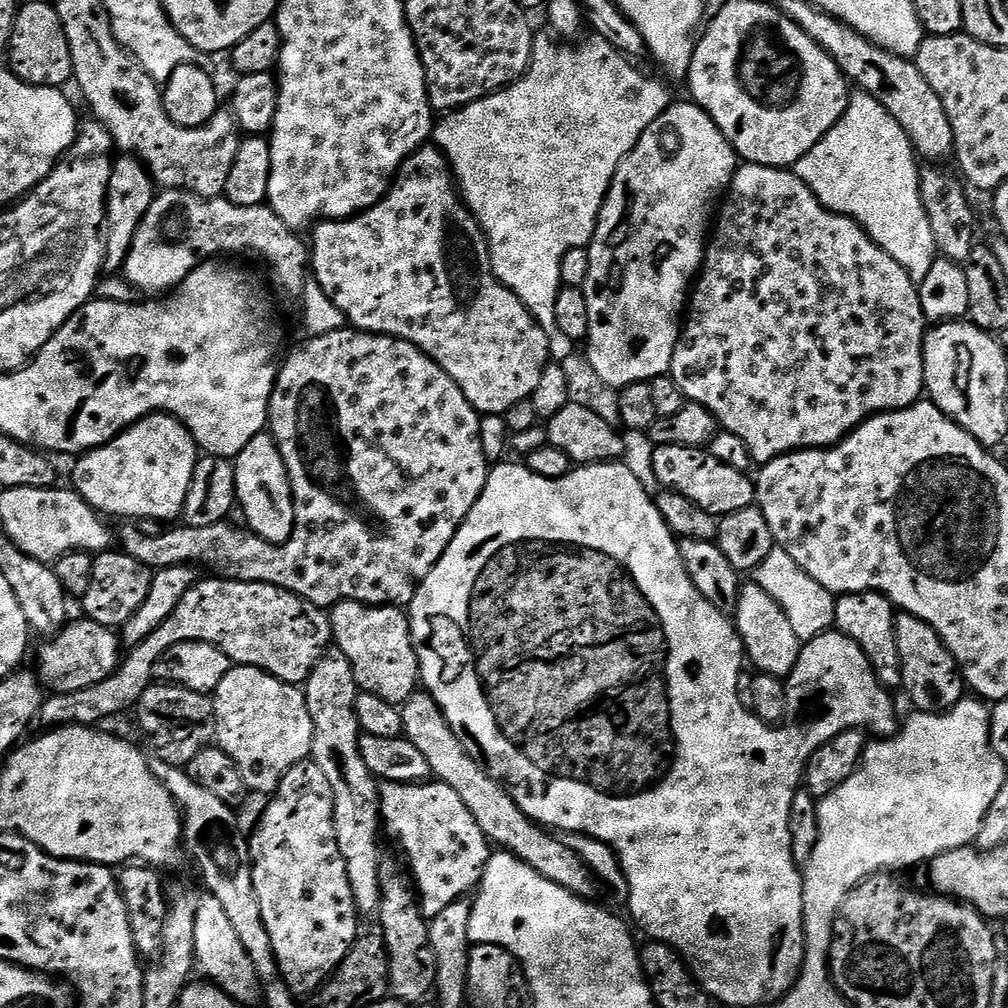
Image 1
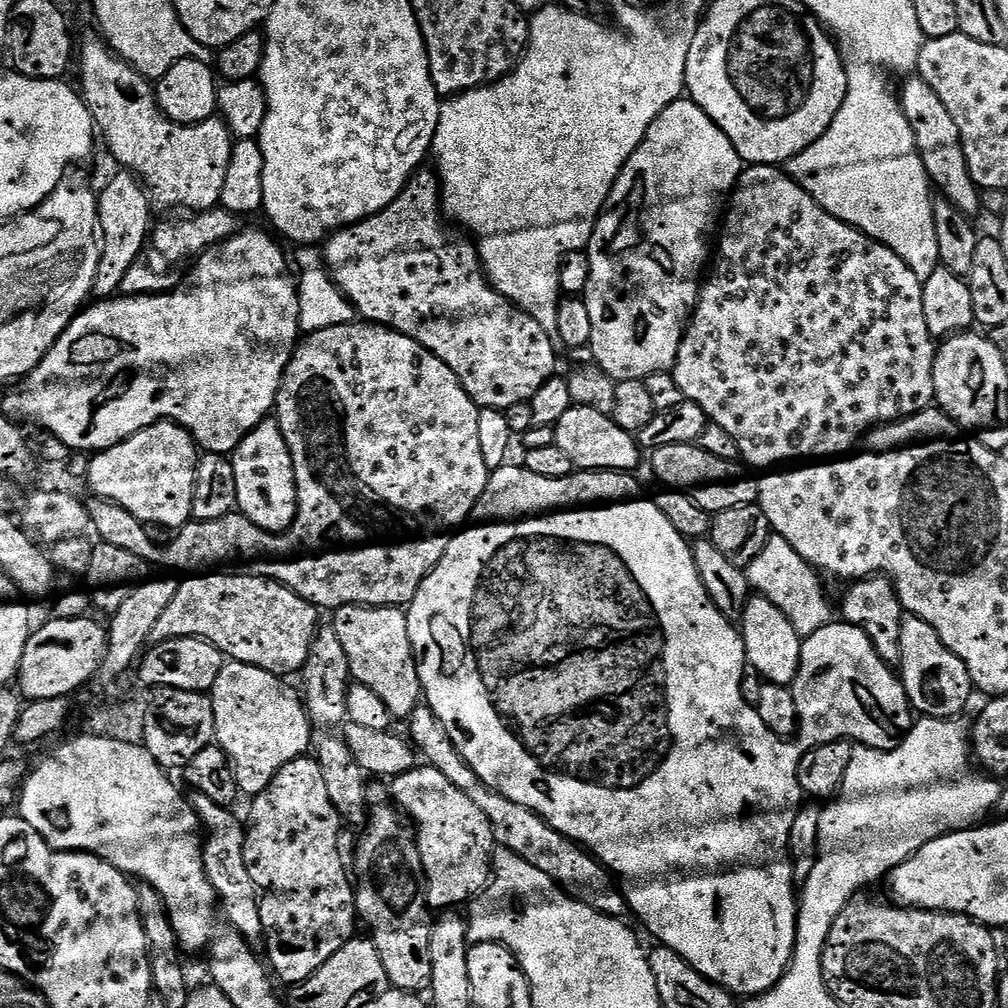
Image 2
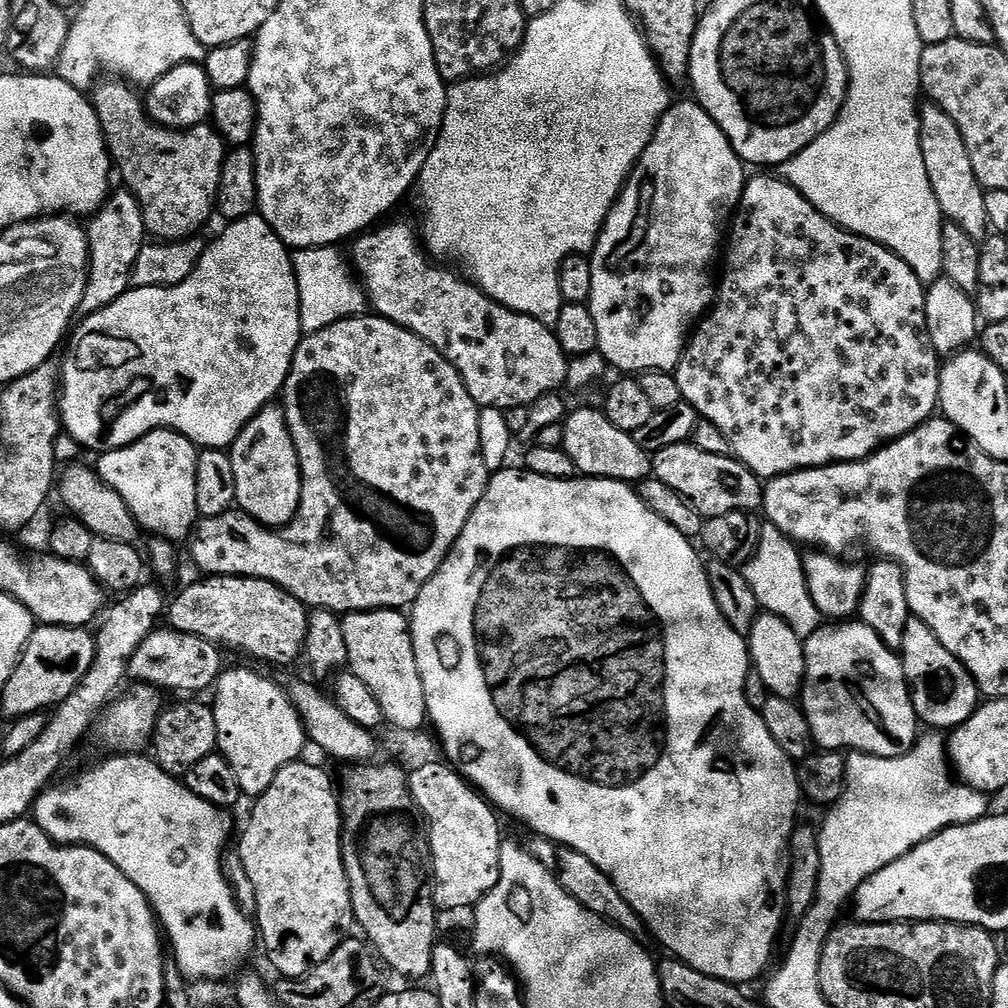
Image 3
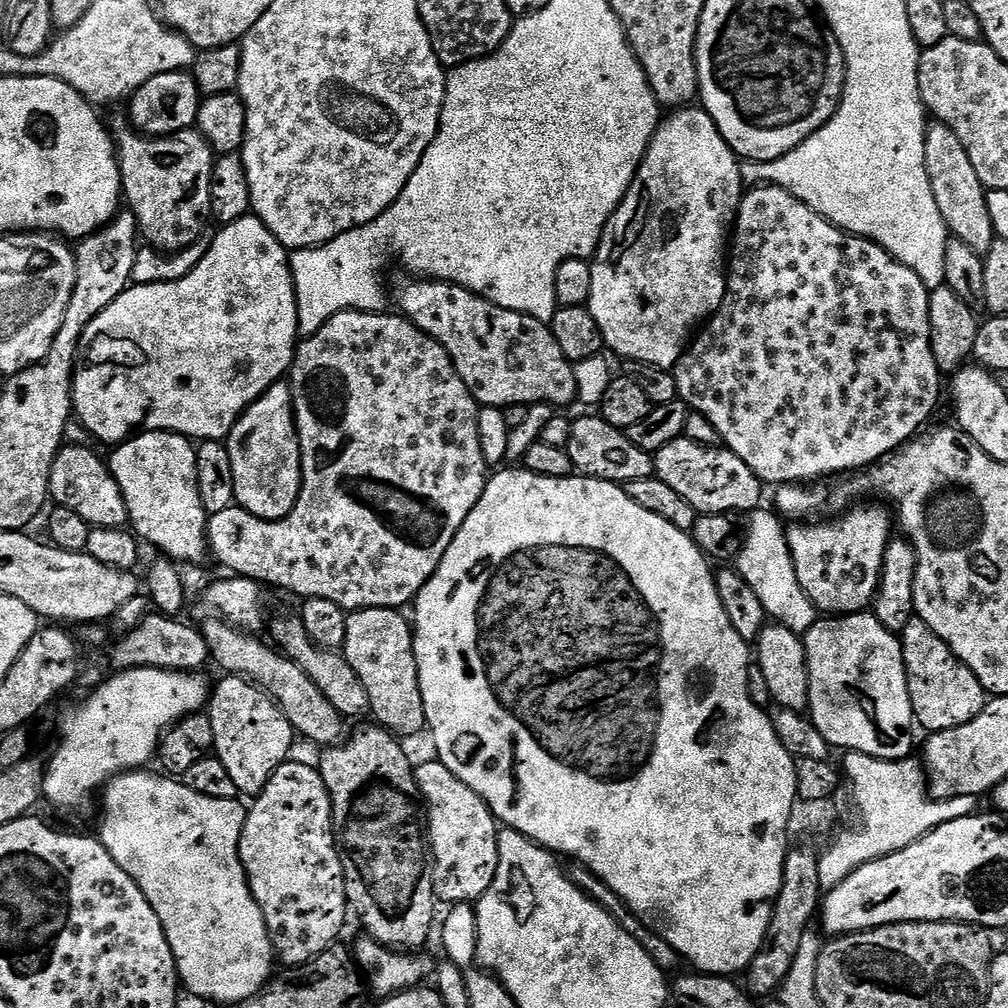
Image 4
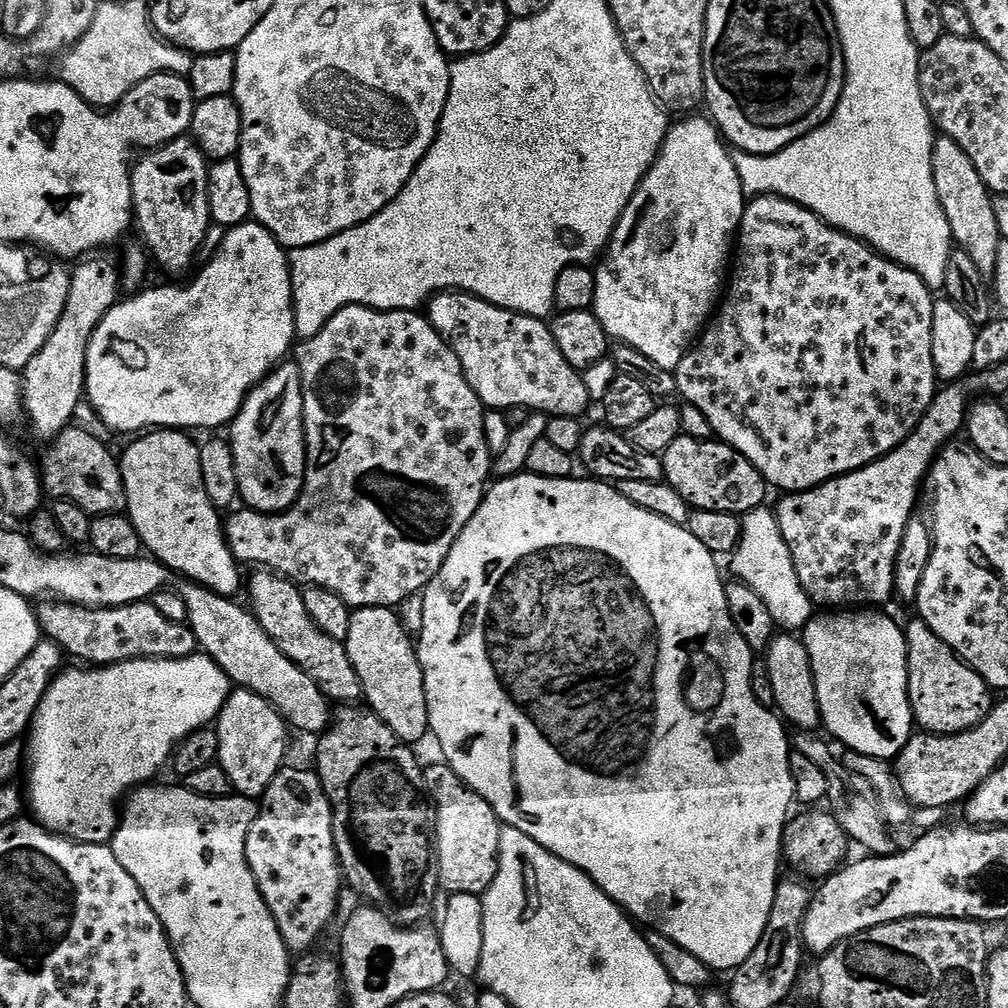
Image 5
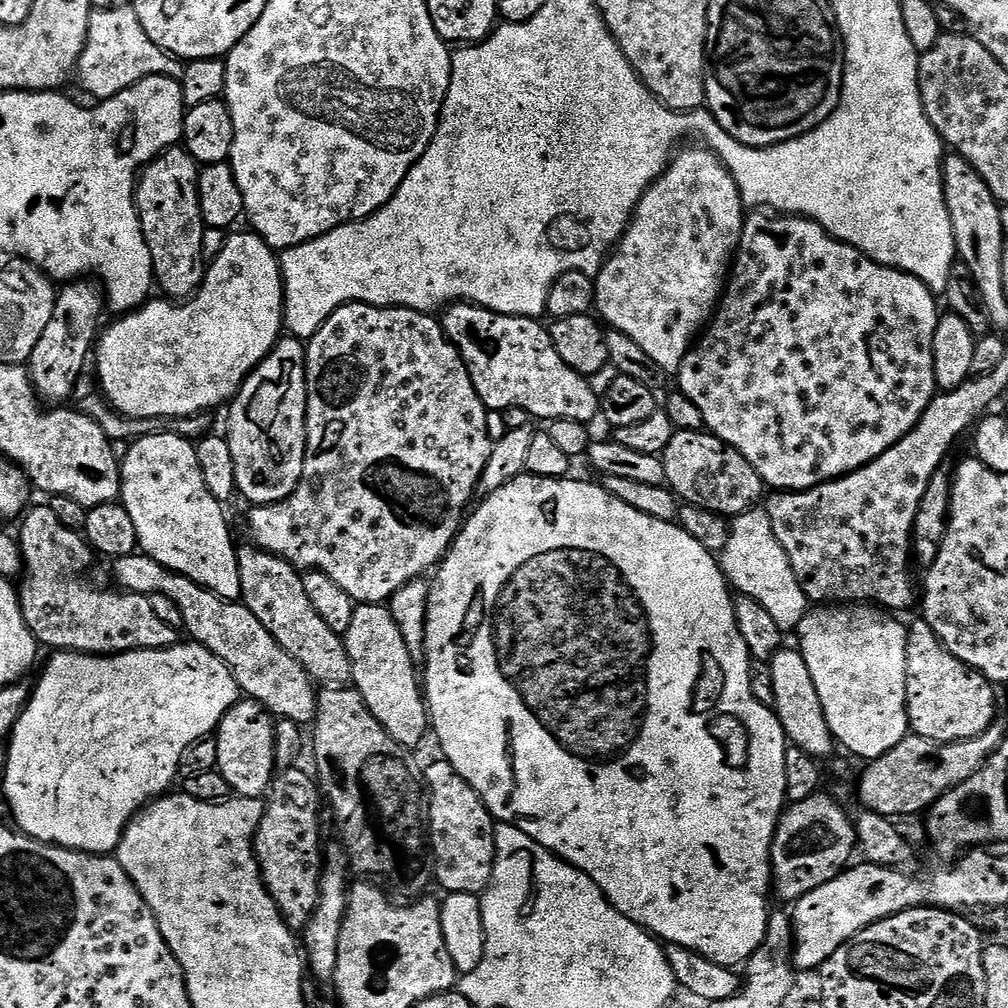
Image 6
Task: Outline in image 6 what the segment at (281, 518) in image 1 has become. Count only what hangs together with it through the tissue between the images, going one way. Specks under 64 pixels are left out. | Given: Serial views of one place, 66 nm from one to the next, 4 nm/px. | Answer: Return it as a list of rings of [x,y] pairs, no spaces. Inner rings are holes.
[[[291,334],[281,335],[280,340],[270,350],[270,354],[260,365],[252,371],[244,380],[240,393],[235,400],[231,401],[228,412],[228,432],[226,439],[230,446],[230,454],[234,454],[234,474],[236,475],[236,491],[242,497],[249,500],[249,505],[259,506],[261,504],[277,504],[287,498],[298,486],[304,469],[304,453],[308,451],[308,357],[306,355],[306,344],[303,340],[297,340]]]

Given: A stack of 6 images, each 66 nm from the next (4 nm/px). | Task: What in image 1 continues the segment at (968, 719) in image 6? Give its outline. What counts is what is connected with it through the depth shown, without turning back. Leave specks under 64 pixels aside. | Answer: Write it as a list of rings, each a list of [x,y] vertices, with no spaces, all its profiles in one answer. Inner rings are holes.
[[[900,612],[896,617],[896,641],[898,654],[904,665],[902,674],[903,691],[908,691],[913,709],[922,712],[949,712],[959,700],[965,699],[966,685],[956,660],[942,642],[942,638],[922,618],[908,612]]]

